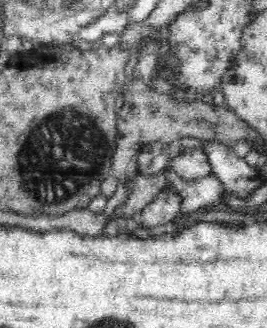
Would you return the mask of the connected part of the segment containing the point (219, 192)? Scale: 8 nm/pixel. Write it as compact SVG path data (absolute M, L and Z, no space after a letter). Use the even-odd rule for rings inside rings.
M214 171L194 181L180 177L176 181L176 191L181 199L179 210L172 221L178 221L180 217L190 217L196 209L222 207L226 203L226 192Z

